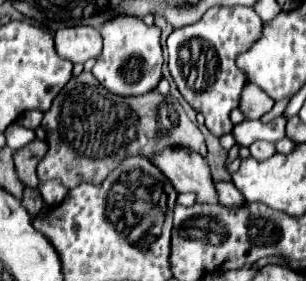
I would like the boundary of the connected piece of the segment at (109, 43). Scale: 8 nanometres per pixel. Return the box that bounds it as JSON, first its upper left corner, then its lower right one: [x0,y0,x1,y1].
[93,16,161,96]

